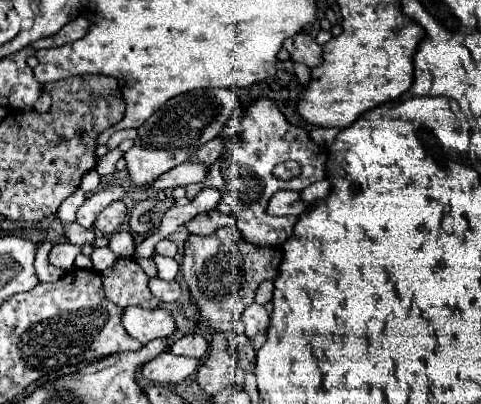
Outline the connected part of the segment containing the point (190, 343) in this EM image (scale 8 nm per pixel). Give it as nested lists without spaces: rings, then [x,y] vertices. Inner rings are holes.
[[[185,334],[171,346],[173,354],[193,356],[193,358],[203,358],[207,350],[209,350],[209,344],[201,334]]]

